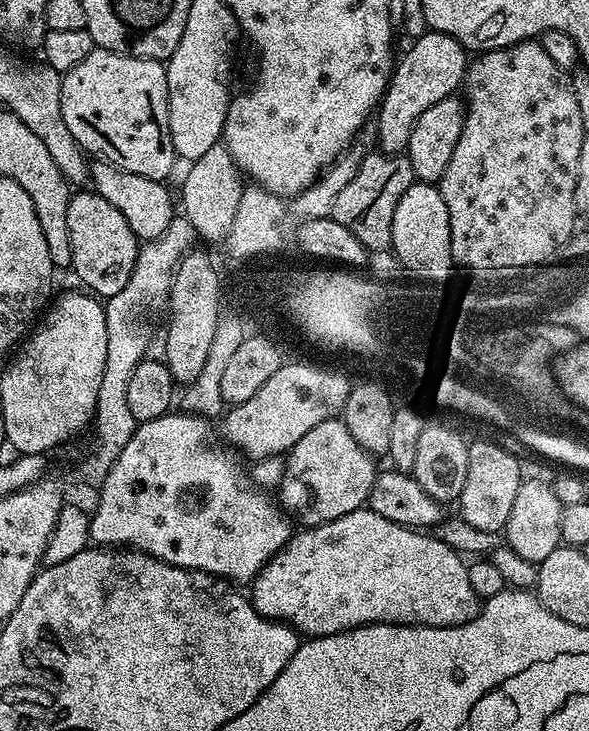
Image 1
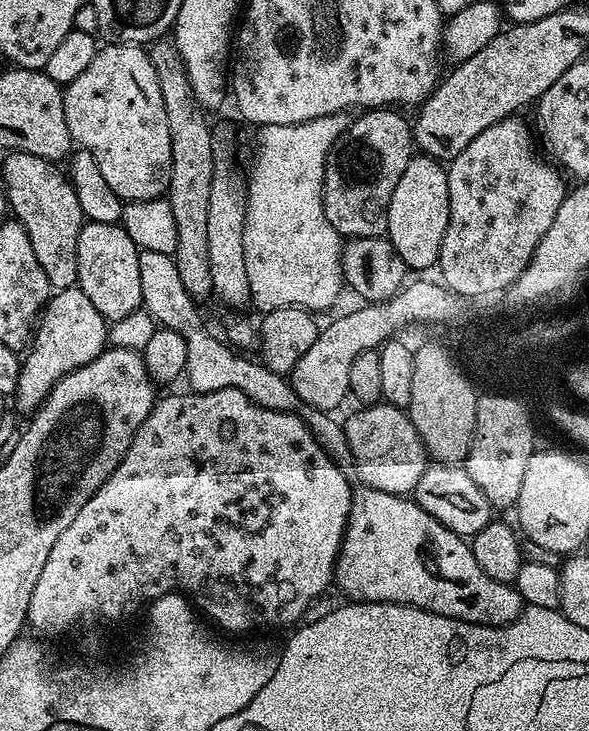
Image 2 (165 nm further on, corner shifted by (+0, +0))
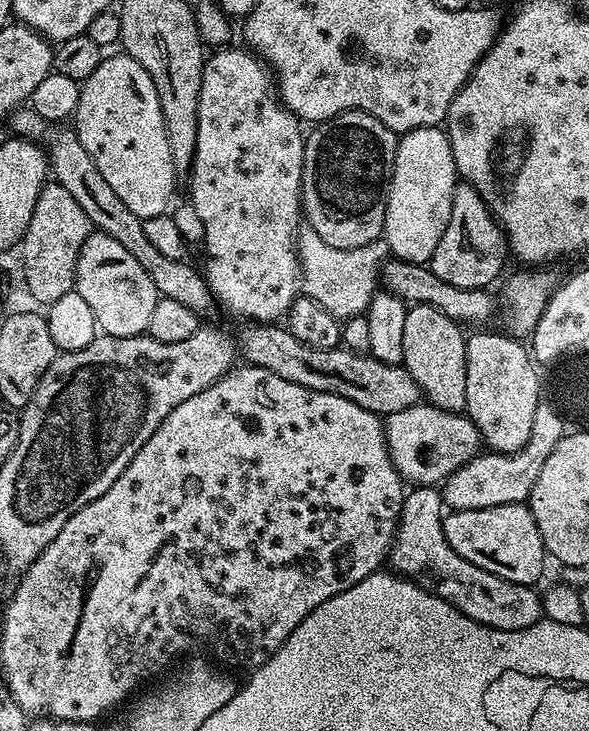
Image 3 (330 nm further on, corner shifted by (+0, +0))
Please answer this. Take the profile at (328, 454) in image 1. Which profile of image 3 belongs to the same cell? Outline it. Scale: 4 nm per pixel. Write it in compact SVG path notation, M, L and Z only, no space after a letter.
M421 402L383 417L384 437L401 480L412 486L436 486L481 451L478 426L466 414L447 412Z

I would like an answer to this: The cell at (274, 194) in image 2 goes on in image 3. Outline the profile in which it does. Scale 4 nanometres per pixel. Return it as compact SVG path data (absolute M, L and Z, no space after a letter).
M307 226L297 231L297 251L305 295L318 301L328 313L339 320L363 315L367 311L376 293L381 268L390 254L388 244L382 238L362 247L340 248L327 245Z

